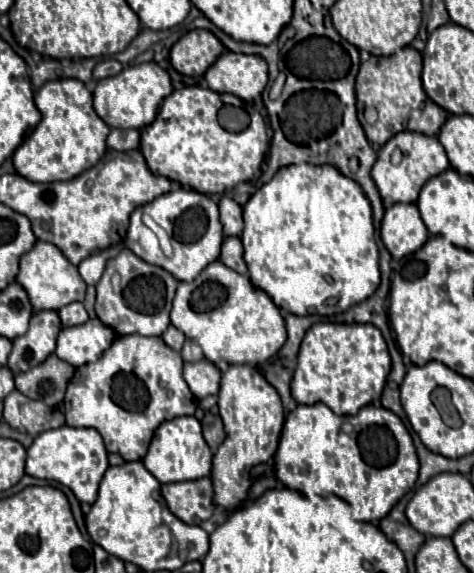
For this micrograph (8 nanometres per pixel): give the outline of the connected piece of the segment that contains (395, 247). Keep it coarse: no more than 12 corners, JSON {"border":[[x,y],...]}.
{"border":[[416,204],[384,212],[382,240],[394,258],[416,252],[428,228]]}

